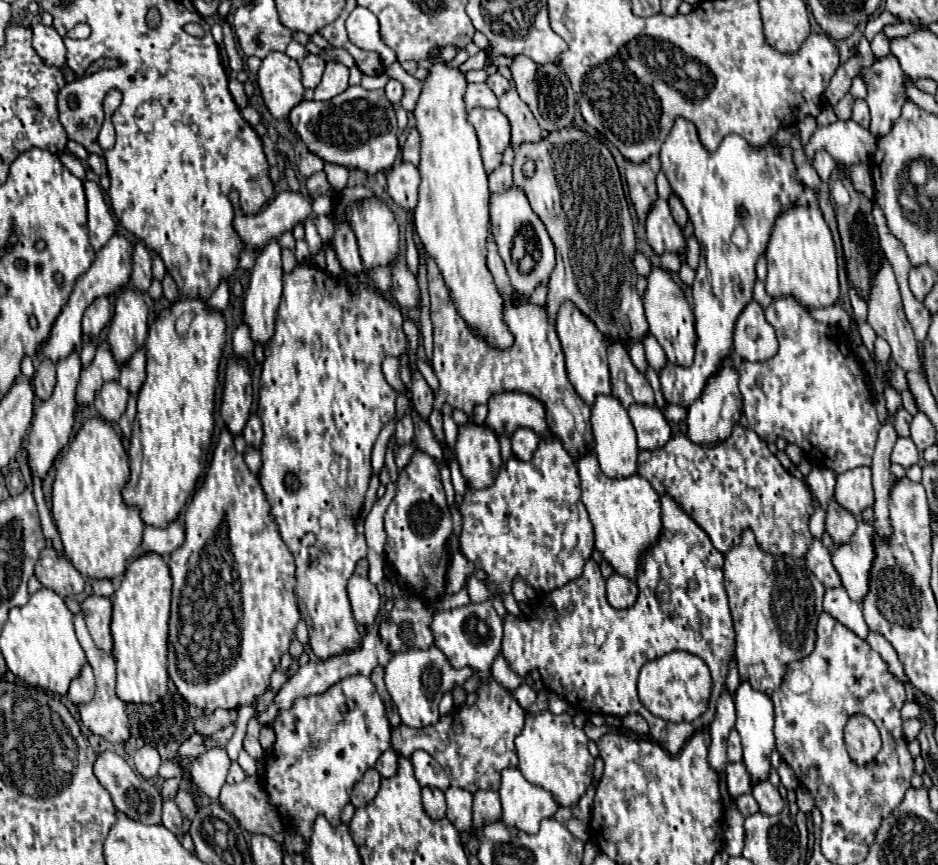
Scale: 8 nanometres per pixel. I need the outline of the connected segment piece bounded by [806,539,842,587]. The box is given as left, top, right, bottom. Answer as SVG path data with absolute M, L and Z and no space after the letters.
M814 539L806 553L806 567L820 579L824 587L840 587L842 581L830 561L830 551L820 543L820 539Z

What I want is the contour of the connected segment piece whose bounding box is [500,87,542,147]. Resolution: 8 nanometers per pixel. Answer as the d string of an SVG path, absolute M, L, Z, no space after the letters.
M512 87L508 93L500 97L500 111L508 117L511 125L511 145L517 147L526 141L540 141L542 129L536 123L528 105L518 97L516 89Z

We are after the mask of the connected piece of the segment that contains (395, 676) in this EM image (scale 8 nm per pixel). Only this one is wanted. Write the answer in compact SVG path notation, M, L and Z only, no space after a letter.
M434 645L428 649L410 647L406 651L398 651L392 655L390 663L384 669L384 683L386 683L386 689L392 697L392 701L398 707L402 723L408 727L420 729L420 727L428 727L428 725L438 723L440 699L446 693L454 691L454 687L462 685L472 673L474 671L470 667L462 667L462 669L452 667L452 663L448 663L444 653L440 649L436 649Z

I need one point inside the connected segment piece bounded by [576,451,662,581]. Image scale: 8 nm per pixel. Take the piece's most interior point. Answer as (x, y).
(625, 513)

